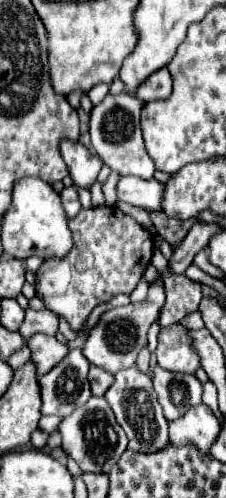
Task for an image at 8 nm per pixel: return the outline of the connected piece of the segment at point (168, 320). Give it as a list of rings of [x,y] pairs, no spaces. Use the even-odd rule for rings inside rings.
[[[155,249],[153,253],[153,261],[155,269],[159,273],[163,273],[163,285],[165,285],[165,295],[167,295],[167,303],[159,315],[159,327],[169,327],[173,323],[177,323],[179,319],[183,319],[187,313],[197,311],[199,301],[201,301],[201,285],[197,281],[191,281],[187,275],[173,275],[167,267],[167,259],[161,255],[161,251]]]

